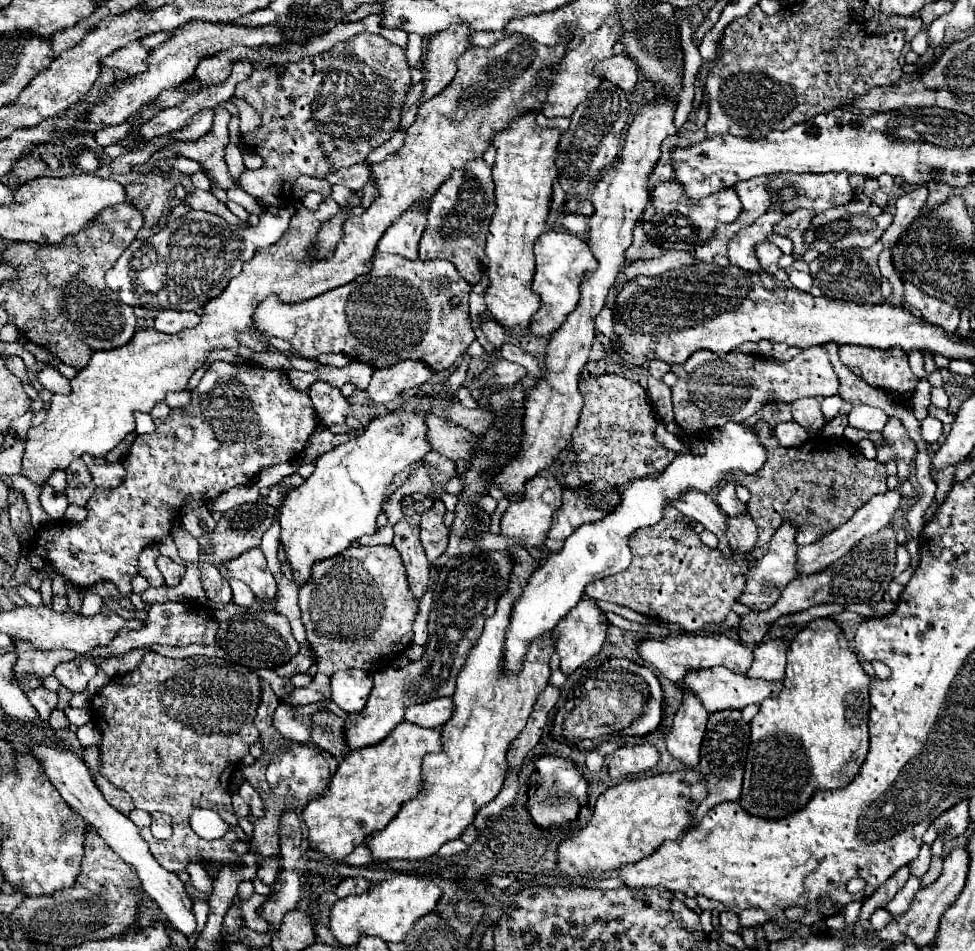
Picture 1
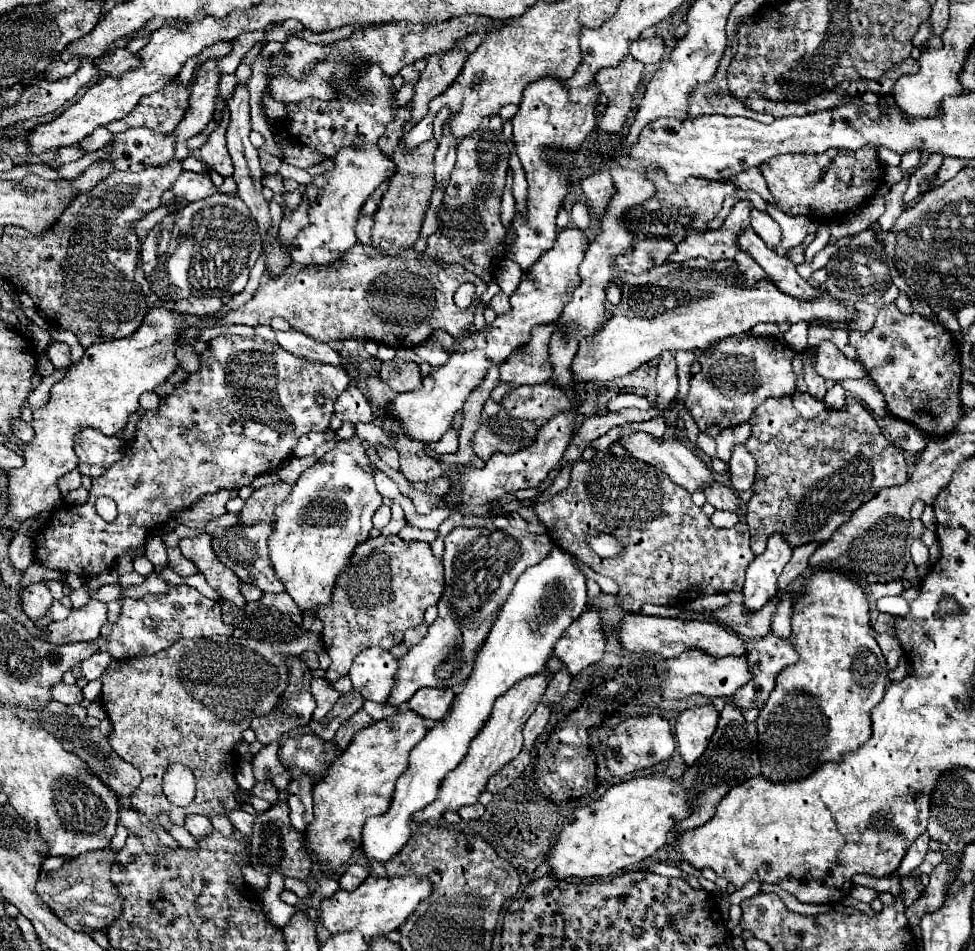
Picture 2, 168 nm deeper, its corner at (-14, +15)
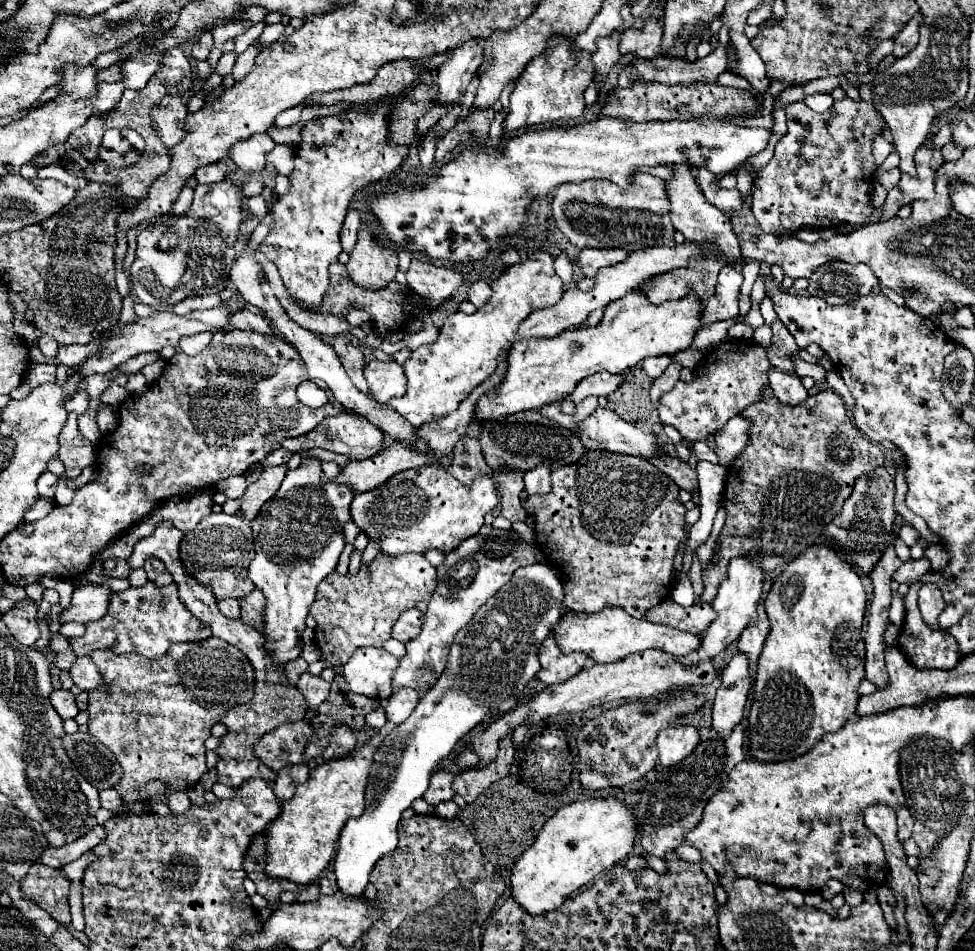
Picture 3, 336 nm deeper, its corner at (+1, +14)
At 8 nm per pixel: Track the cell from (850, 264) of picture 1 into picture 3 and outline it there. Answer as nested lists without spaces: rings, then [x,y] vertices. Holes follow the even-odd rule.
[[[832,260],[814,270],[808,294],[832,304],[848,304],[872,292],[878,284],[876,274],[866,264],[848,264]]]

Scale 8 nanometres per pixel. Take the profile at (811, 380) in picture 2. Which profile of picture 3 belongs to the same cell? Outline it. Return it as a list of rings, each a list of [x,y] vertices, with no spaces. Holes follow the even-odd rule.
[[[776,320],[776,338],[772,338],[772,346],[768,348],[768,358],[772,366],[776,366],[778,370],[786,374],[796,374],[796,368],[790,356],[800,356],[800,348],[792,338],[790,330],[780,320]]]

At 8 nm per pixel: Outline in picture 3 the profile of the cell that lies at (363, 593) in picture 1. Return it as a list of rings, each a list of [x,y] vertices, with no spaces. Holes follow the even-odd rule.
[[[378,552],[376,558],[372,560],[372,564],[368,566],[360,566],[360,570],[356,574],[338,574],[332,572],[328,574],[328,578],[324,578],[324,582],[318,586],[316,592],[316,602],[310,608],[310,614],[316,620],[316,644],[322,652],[322,662],[326,662],[330,668],[342,666],[348,662],[348,658],[352,656],[352,652],[360,646],[382,646],[392,632],[394,622],[398,620],[398,616],[402,612],[406,612],[408,608],[412,608],[416,602],[424,600],[428,602],[428,598],[432,598],[432,590],[436,588],[436,568],[424,558],[424,554],[418,552],[410,552],[410,554],[400,554],[400,556],[390,556],[390,554],[382,554]]]

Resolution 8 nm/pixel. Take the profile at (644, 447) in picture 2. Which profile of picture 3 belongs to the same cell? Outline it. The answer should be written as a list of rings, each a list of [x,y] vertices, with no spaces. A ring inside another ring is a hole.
[[[598,406],[598,410],[584,420],[580,442],[586,450],[608,450],[640,458],[654,458],[662,454],[654,434],[642,432],[636,424],[622,420],[612,410]]]

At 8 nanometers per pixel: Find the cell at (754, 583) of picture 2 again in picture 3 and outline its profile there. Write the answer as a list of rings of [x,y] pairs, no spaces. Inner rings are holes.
[[[760,554],[756,558],[732,558],[728,564],[728,580],[724,580],[718,588],[716,598],[712,600],[712,606],[716,610],[716,622],[712,622],[712,626],[708,626],[708,630],[700,636],[702,644],[696,652],[688,654],[686,658],[680,658],[680,662],[700,662],[700,660],[712,660],[718,652],[722,652],[728,644],[732,644],[734,640],[738,640],[738,636],[742,634],[742,630],[750,624],[752,618],[756,618],[756,602],[760,598],[760,590],[762,590],[762,580],[764,580],[764,572],[760,568]]]

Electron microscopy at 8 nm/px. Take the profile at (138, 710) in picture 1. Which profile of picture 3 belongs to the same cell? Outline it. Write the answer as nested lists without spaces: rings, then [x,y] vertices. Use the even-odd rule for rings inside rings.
[[[212,636],[204,642],[184,642],[172,646],[172,654],[164,654],[158,660],[144,660],[138,656],[118,656],[110,650],[92,652],[92,660],[100,670],[104,686],[88,692],[88,732],[98,738],[118,760],[124,770],[122,780],[114,786],[120,796],[144,788],[152,780],[166,784],[164,794],[144,798],[144,802],[164,802],[174,790],[188,790],[206,774],[206,748],[204,742],[210,738],[210,728],[234,706],[246,704],[254,696],[254,668],[248,658],[232,644]]]

